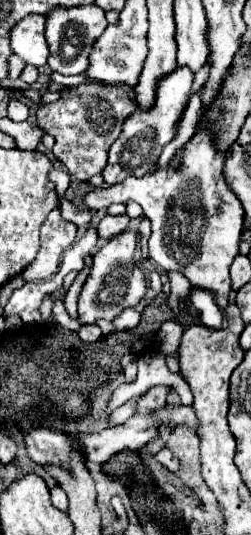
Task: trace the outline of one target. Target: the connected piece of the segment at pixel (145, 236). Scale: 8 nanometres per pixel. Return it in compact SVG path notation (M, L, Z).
M144 218L139 224L140 240L139 245L141 247L142 257L148 258L148 240L151 234L151 224L147 218Z

